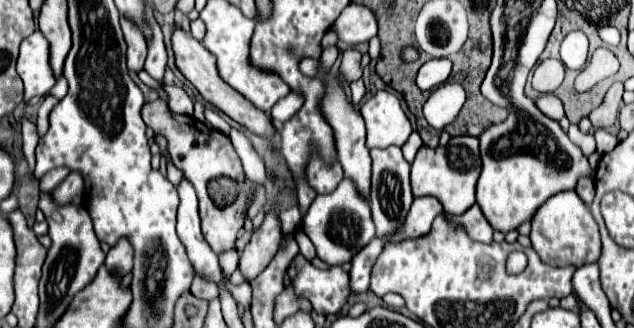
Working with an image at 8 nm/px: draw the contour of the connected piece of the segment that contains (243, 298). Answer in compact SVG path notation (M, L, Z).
M227 282L227 288L233 294L233 298L237 300L237 304L241 304L245 308L249 306L249 302L251 302L251 286L247 282L243 282L241 286L233 286L231 282Z

